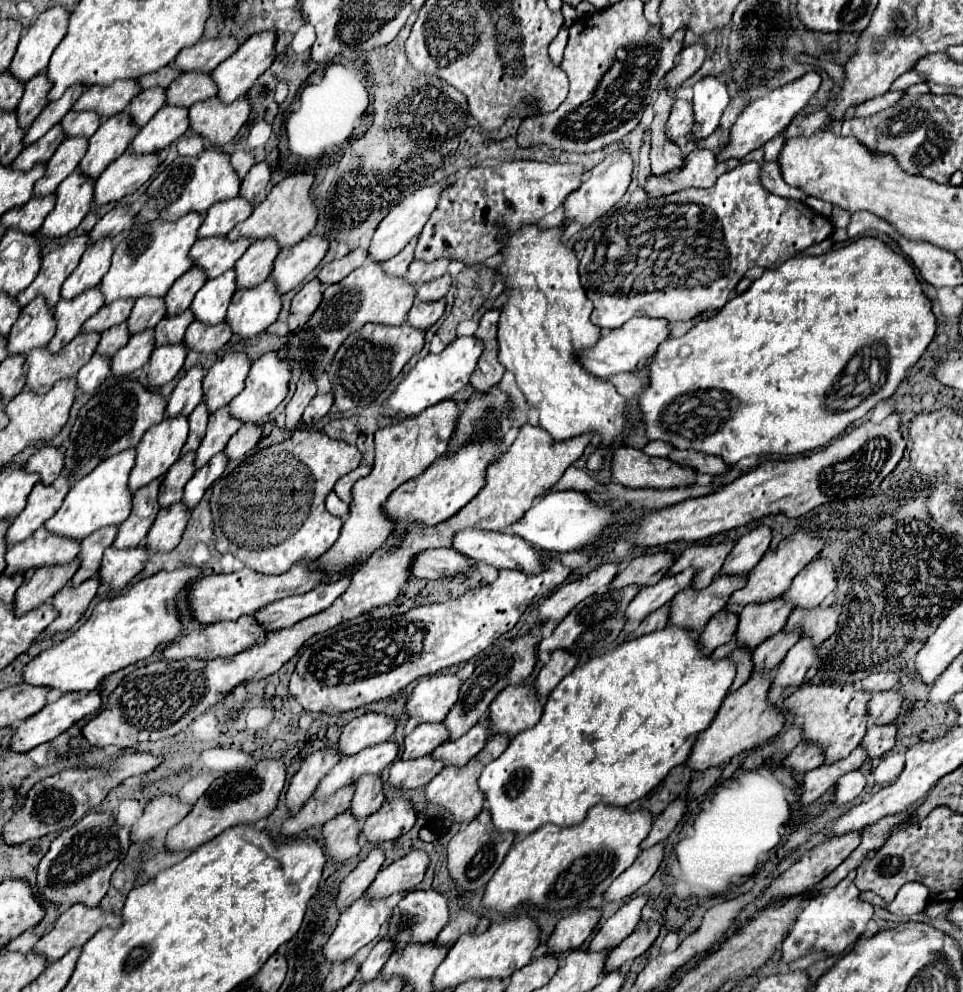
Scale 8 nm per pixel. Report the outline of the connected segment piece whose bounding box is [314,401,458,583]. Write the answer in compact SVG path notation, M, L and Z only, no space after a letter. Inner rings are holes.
M440 401L434 407L428 407L418 417L402 419L396 425L382 427L376 433L376 461L372 467L372 473L364 479L358 479L352 487L352 503L348 519L342 525L340 537L334 543L326 555L316 559L314 569L322 571L326 577L326 583L338 581L342 577L348 577L354 573L356 567L360 567L382 543L388 539L388 535L394 529L394 521L390 521L382 509L382 503L388 499L388 495L398 489L408 479L414 479L420 475L430 463L434 463L438 457L442 457L448 449L448 443L454 435L458 423L458 405L454 401Z

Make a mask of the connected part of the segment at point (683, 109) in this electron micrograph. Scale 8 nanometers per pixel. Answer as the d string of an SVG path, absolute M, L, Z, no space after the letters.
M676 99L676 103L672 105L672 113L666 121L666 137L674 143L684 143L692 125L694 125L692 103Z

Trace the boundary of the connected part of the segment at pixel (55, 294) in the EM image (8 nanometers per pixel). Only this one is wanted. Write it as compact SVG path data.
M88 233L78 235L60 245L58 249L50 251L48 255L44 255L38 277L30 283L26 291L22 291L22 295L18 295L20 307L26 307L38 295L44 295L48 305L54 307L60 301L62 283L76 269L86 247L88 247Z

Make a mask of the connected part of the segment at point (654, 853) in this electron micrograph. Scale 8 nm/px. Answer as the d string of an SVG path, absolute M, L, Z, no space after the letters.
M666 841L656 843L650 849L644 849L638 855L638 859L634 861L634 865L628 867L612 883L612 887L606 891L606 899L608 901L620 901L620 899L636 893L636 889L640 889L642 885L646 885L650 881L650 877L656 873L656 869L660 867L662 859L664 859L664 847L666 847Z

